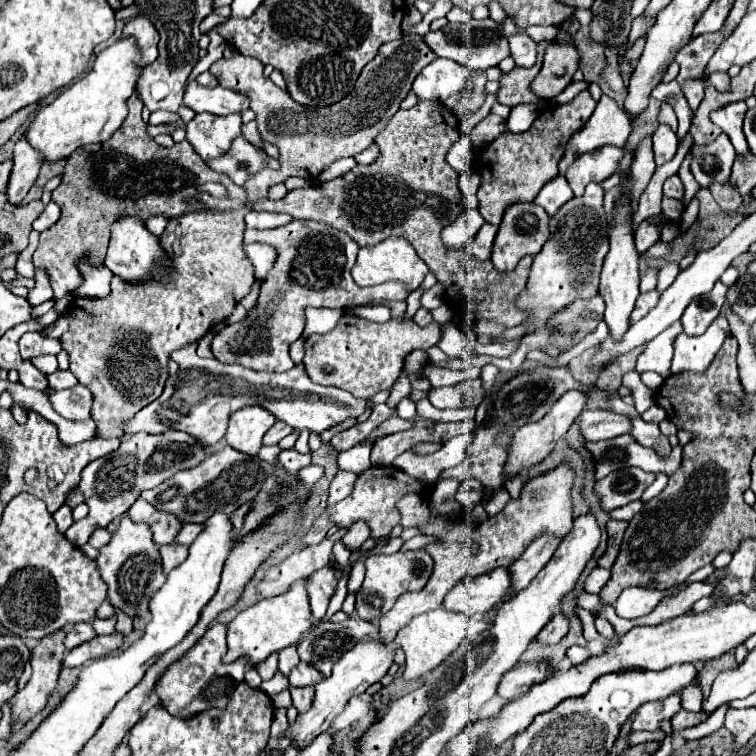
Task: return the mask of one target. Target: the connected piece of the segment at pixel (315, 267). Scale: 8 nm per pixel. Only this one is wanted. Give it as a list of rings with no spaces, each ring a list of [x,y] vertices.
[[[290,221],[284,227],[270,231],[246,229],[244,243],[266,243],[276,249],[276,261],[260,285],[260,297],[252,311],[238,323],[220,329],[212,343],[212,355],[220,363],[238,363],[254,371],[288,371],[294,367],[288,347],[304,331],[306,307],[352,309],[370,301],[404,301],[408,297],[402,283],[388,281],[372,289],[362,289],[354,283],[350,269],[358,255],[358,245],[340,229],[318,221]]]

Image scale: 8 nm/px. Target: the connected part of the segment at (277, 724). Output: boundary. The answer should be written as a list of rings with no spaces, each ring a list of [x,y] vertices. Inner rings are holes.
[[[278,708],[275,710],[273,723],[270,729],[271,737],[278,737],[289,727],[286,709]]]

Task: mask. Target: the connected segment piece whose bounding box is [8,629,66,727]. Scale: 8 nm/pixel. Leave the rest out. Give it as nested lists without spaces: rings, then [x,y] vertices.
[[[64,629],[40,639],[34,649],[32,649],[32,677],[30,681],[26,683],[26,687],[22,691],[18,691],[8,703],[10,703],[10,709],[12,709],[12,725],[26,725],[38,711],[42,711],[46,707],[46,701],[48,701],[48,695],[56,689],[56,683],[58,683],[58,675],[60,675],[60,665],[62,665],[62,659],[64,659],[64,653],[66,653],[66,647],[64,647]]]

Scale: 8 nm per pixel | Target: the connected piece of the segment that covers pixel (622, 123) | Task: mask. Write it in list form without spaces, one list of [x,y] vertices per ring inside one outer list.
[[[602,95],[592,117],[566,143],[566,151],[558,163],[560,173],[564,175],[566,169],[570,167],[570,163],[580,153],[594,151],[604,145],[624,147],[630,133],[632,133],[632,123],[630,123],[630,117],[626,115],[626,111],[620,109],[614,99],[610,99],[608,95]]]

